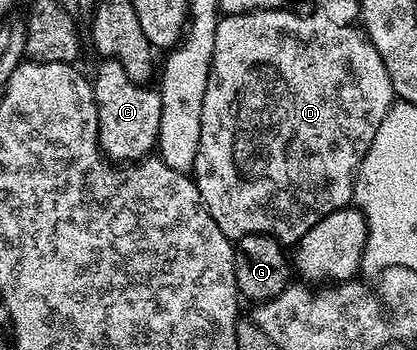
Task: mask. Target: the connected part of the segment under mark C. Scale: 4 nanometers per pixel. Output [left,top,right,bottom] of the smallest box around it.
[93,60,161,163]

